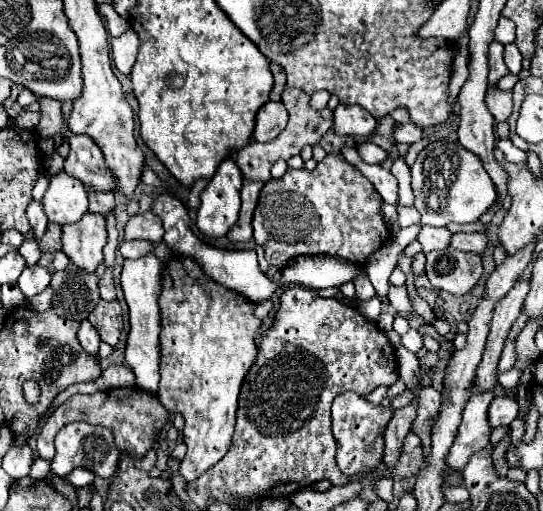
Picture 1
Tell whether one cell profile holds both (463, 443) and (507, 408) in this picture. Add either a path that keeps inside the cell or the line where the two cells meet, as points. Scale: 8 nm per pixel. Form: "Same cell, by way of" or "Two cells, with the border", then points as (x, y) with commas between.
Two cells, with the border (493, 429), (491, 427), (491, 424), (488, 422), (487, 411), (490, 407), (490, 404), (492, 403), (492, 400), (495, 397)

